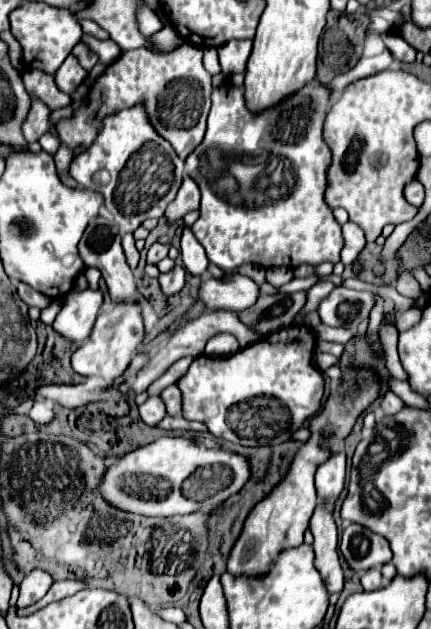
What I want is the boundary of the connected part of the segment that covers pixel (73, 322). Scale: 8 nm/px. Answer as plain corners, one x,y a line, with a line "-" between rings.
71,290
71,294
65,298
65,306
53,322
53,330
73,344
85,342
85,338
91,334
101,304
101,290

